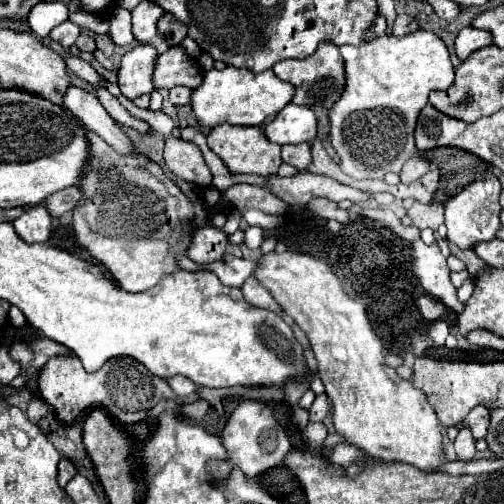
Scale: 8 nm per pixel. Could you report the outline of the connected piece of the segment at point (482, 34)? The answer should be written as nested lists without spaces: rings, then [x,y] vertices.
[[[463,28],[455,40],[455,54],[461,62],[465,62],[469,58],[469,54],[473,54],[479,48],[491,46],[493,44],[493,36],[491,32],[485,30],[477,30],[477,28]]]

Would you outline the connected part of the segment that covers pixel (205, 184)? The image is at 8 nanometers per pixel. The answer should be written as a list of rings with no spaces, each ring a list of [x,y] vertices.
[[[169,138],[165,142],[165,162],[167,168],[181,180],[197,184],[201,188],[209,188],[211,186],[211,170],[203,160],[201,150],[195,144],[189,144],[185,140],[179,138]]]

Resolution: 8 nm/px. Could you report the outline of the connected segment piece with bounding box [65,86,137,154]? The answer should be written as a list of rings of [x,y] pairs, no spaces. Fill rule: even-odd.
[[[73,86],[65,92],[65,108],[71,110],[87,128],[95,130],[119,154],[137,152],[131,146],[131,140],[125,136],[125,132],[113,122],[113,118],[109,118],[107,110],[101,106],[101,102],[93,94]]]

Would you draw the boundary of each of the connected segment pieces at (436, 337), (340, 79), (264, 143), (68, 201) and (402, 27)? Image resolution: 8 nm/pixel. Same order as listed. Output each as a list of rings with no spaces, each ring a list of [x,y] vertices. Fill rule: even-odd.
[[[437,320],[437,322],[431,326],[429,334],[431,334],[433,342],[435,342],[433,346],[445,346],[445,338],[447,338],[447,334],[449,334],[449,328],[447,328],[447,324],[445,324],[443,320]]]
[[[323,42],[317,52],[313,56],[299,59],[285,59],[277,62],[273,66],[273,72],[279,80],[289,82],[295,86],[295,94],[293,94],[293,104],[303,104],[303,106],[323,106],[323,108],[331,108],[339,96],[343,94],[343,86],[345,86],[345,70],[343,70],[343,60],[339,54],[339,48],[335,44]]]
[[[221,124],[209,132],[207,144],[223,160],[223,164],[231,174],[275,176],[281,166],[281,146],[269,142],[261,134],[263,134],[261,128],[233,128],[231,124]]]
[[[65,188],[61,192],[55,192],[53,196],[45,198],[45,208],[53,218],[59,218],[61,214],[73,210],[77,200],[81,198],[81,190],[77,188]]]
[[[399,14],[397,18],[395,18],[395,24],[393,24],[393,36],[407,36],[407,34],[411,34],[411,32],[417,32],[419,30],[419,24],[417,24],[417,20],[413,18],[413,16],[409,16],[409,14]]]

